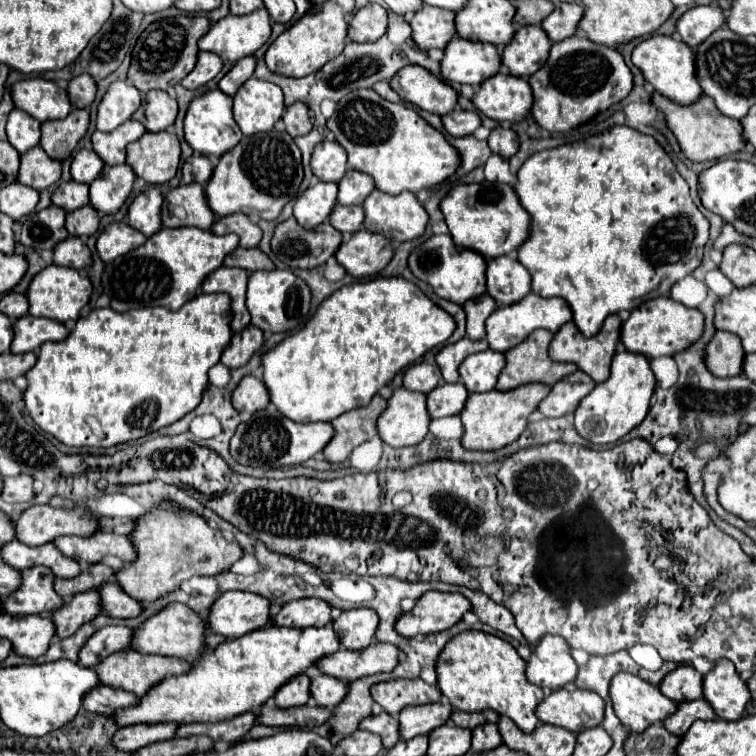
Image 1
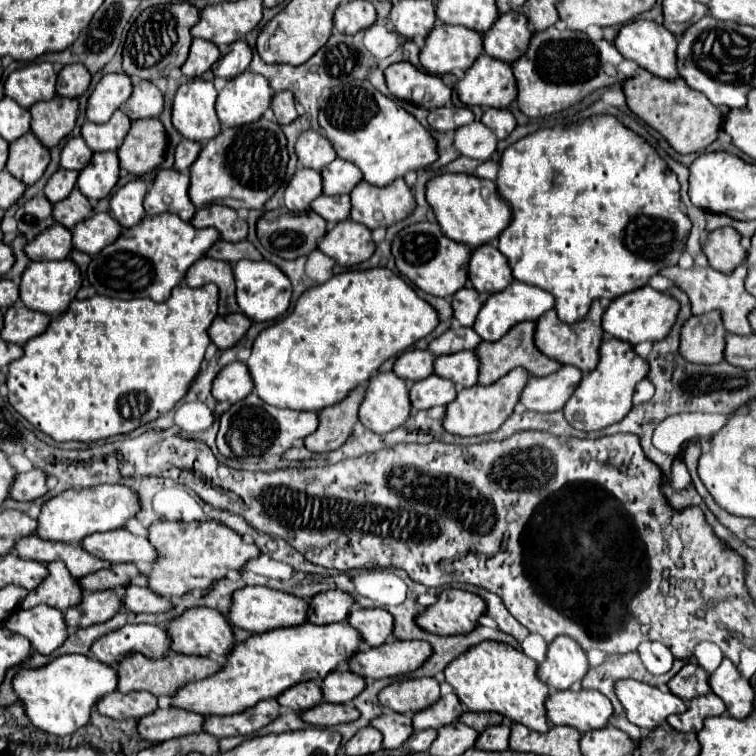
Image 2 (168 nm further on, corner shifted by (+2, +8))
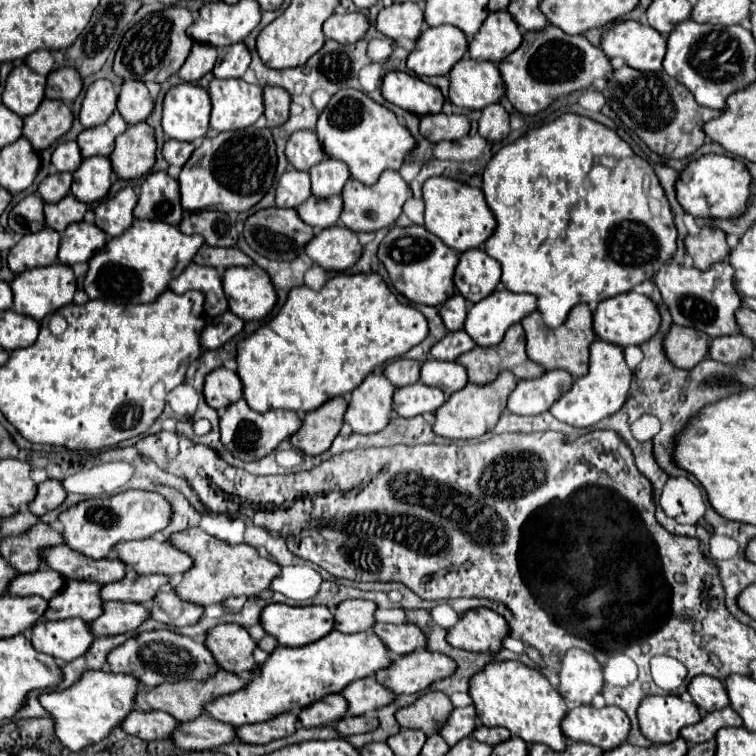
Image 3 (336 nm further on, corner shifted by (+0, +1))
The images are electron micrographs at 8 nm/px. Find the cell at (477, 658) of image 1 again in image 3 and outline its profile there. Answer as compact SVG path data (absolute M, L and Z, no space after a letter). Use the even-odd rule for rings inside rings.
M520 661L490 663L472 677L470 697L474 699L478 719L486 727L506 727L512 735L524 739L528 745L544 743L554 751L564 751L568 745L566 735L560 729L564 715L568 713L564 697L550 685L550 681L532 667Z

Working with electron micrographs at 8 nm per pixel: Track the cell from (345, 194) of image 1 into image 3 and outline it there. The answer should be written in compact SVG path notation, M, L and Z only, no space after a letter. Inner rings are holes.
M330 157L316 163L308 173L312 179L312 193L320 197L340 195L344 183L350 179L346 163L340 163Z

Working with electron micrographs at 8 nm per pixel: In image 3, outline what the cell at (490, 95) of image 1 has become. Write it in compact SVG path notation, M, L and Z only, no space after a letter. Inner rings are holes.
M464 55L450 71L450 101L456 107L464 107L464 109L484 109L496 101L500 101L500 97L506 93L504 81L500 77L500 71L494 63L490 61L474 61L472 57Z

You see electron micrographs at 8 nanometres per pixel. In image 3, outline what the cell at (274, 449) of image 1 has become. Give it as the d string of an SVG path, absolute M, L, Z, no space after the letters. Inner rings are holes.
M238 399L220 417L220 433L222 433L222 443L224 447L238 459L242 461L256 461L272 453L280 441L286 441L292 433L300 429L302 417L296 411L288 409L270 409L266 413L252 411L244 399Z

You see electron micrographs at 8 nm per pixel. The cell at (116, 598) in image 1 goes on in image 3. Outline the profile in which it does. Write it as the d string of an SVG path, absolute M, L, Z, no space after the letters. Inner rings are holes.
M172 591L172 593L156 595L156 599L150 603L150 611L152 611L152 619L160 623L174 625L174 627L186 627L186 625L194 625L200 621L204 607L184 601Z

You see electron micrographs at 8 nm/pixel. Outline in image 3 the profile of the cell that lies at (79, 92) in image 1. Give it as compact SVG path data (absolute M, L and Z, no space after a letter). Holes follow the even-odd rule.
M60 67L46 77L46 97L72 103L82 91L82 79L72 67Z

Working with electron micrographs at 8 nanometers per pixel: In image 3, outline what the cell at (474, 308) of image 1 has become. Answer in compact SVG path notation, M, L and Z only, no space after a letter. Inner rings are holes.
M454 293L452 297L448 297L444 301L444 305L440 303L440 307L438 307L442 323L448 331L460 331L464 327L466 311L468 311L468 303L460 293Z

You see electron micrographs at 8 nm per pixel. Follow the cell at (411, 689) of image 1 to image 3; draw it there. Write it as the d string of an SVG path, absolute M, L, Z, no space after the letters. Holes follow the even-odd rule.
M428 693L424 697L420 697L414 705L400 709L396 713L398 723L404 729L420 729L426 735L432 735L436 731L440 731L440 727L448 721L450 713L452 713L452 701L448 695L444 693Z

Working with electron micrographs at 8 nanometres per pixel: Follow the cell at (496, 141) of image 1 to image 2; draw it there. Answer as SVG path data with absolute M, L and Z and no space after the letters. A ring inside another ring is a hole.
M494 108L484 112L482 124L488 126L496 134L498 140L508 138L512 134L512 130L516 128L516 120L508 110L494 110Z

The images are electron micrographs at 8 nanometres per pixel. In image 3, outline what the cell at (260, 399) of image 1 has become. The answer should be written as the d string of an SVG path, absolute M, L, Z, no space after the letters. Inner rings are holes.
M218 367L208 373L204 381L204 399L210 407L224 409L232 405L238 397L242 397L242 387L236 371L228 371L224 367Z

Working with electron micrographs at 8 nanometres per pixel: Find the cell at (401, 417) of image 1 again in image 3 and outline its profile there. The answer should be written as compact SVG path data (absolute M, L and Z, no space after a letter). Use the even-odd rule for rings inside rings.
M370 373L348 399L344 423L354 433L376 433L388 425L388 413L392 411L392 395L396 387L380 373Z

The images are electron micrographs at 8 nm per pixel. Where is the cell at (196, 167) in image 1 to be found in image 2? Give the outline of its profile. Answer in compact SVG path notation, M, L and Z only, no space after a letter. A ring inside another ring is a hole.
M182 140L176 146L176 164L174 164L174 168L180 170L180 172L186 172L194 164L194 160L198 158L200 150L202 150L202 144L192 142L192 140Z

